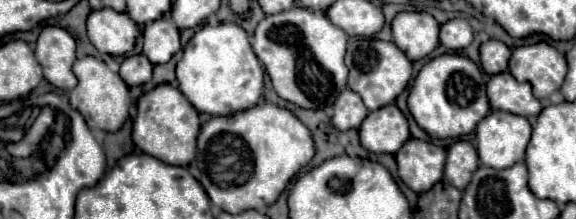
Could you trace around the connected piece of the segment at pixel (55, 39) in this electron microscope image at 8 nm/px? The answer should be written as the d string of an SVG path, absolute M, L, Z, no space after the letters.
M46 26L36 42L36 60L44 70L44 78L60 90L72 90L76 76L72 64L76 60L76 40L60 26Z

